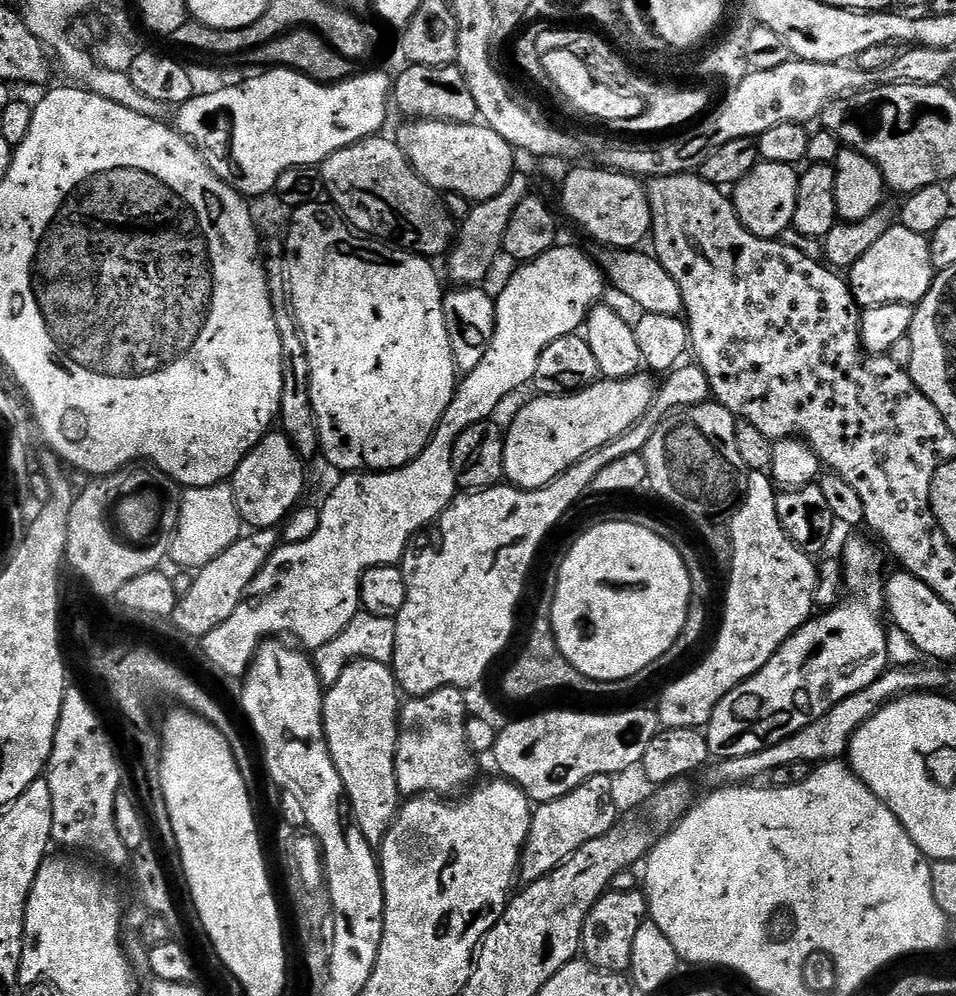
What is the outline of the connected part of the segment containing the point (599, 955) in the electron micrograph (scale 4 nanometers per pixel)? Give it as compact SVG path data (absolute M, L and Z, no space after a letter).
M607 891L590 910L582 930L583 959L604 972L624 974L632 967L632 947L638 930L646 923L648 897L643 891L618 893Z

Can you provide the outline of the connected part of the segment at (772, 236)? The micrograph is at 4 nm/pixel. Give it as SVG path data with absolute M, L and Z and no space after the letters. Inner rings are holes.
M757 162L754 170L746 174L734 185L730 199L736 205L738 218L744 223L744 228L764 240L775 240L783 237L792 228L794 206L798 202L798 186L800 178L797 169L791 164L778 162Z

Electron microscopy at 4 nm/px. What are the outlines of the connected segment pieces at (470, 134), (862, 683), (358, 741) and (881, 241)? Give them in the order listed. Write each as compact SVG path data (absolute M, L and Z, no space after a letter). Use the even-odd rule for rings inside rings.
M413 120L404 122L394 139L414 171L441 194L462 194L473 202L494 198L494 194L502 194L502 186L510 182L514 171L512 145L482 122L455 124L445 120Z
M852 540L844 548L842 555L843 583L846 595L835 607L813 615L793 636L772 655L770 662L762 666L743 684L740 684L714 710L708 719L706 735L708 737L708 755L716 760L742 758L746 754L758 754L788 736L802 731L820 716L824 716L842 698L858 694L870 682L874 682L889 667L887 658L886 625L880 621L880 612L885 611L884 582L880 576L880 560L876 552L864 540Z
M356 660L324 693L324 737L330 758L341 775L346 804L352 807L354 827L373 846L383 842L402 797L394 774L396 743L400 733L402 693L391 667L378 661Z
M901 226L888 227L886 234L882 234L882 238L878 238L878 242L874 242L874 246L870 246L870 250L866 250L866 254L862 254L862 258L858 258L858 262L854 262L854 266L846 276L848 287L852 290L852 297L856 299L856 303L860 305L861 309L883 304L911 304L915 306L922 298L926 298L932 285L932 279L936 277L938 271L932 265L928 241L929 237L922 233L915 233L913 230Z

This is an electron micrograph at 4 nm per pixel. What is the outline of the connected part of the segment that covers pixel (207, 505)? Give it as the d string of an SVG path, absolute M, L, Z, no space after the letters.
M231 483L183 489L180 497L180 517L170 551L173 557L176 555L176 560L182 567L199 570L215 556L222 554L226 546L234 546L234 542L239 540L241 535L242 521L238 514L238 502L234 502Z

